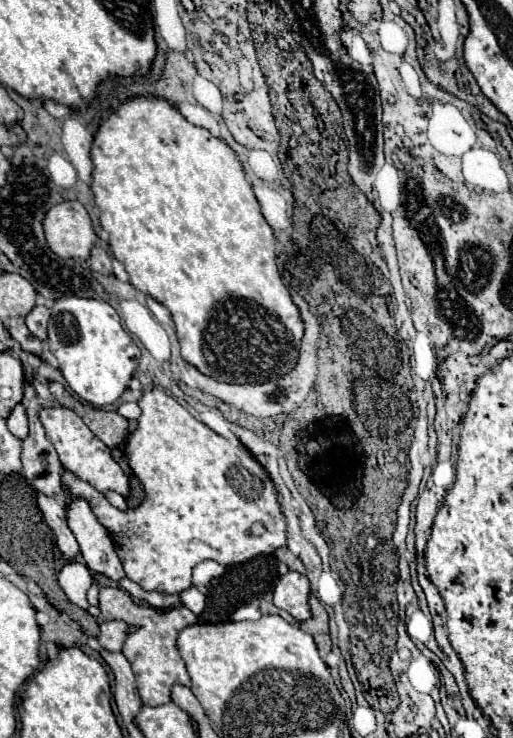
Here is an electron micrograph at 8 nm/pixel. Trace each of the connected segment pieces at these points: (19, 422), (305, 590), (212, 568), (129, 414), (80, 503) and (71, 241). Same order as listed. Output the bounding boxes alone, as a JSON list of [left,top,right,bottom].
[[7,404,27,438],[273,570,309,620],[193,560,225,586],[117,402,141,420],[65,500,125,582],[43,200,97,260]]

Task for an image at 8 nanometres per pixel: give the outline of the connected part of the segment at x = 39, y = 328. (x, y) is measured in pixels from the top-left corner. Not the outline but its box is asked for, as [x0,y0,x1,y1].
[25,306,51,342]

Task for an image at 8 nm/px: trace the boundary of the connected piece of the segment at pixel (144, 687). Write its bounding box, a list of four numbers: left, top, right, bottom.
[99,586,197,706]

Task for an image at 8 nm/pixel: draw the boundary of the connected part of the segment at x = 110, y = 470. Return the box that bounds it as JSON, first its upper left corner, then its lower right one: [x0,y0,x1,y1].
[39,406,129,496]

